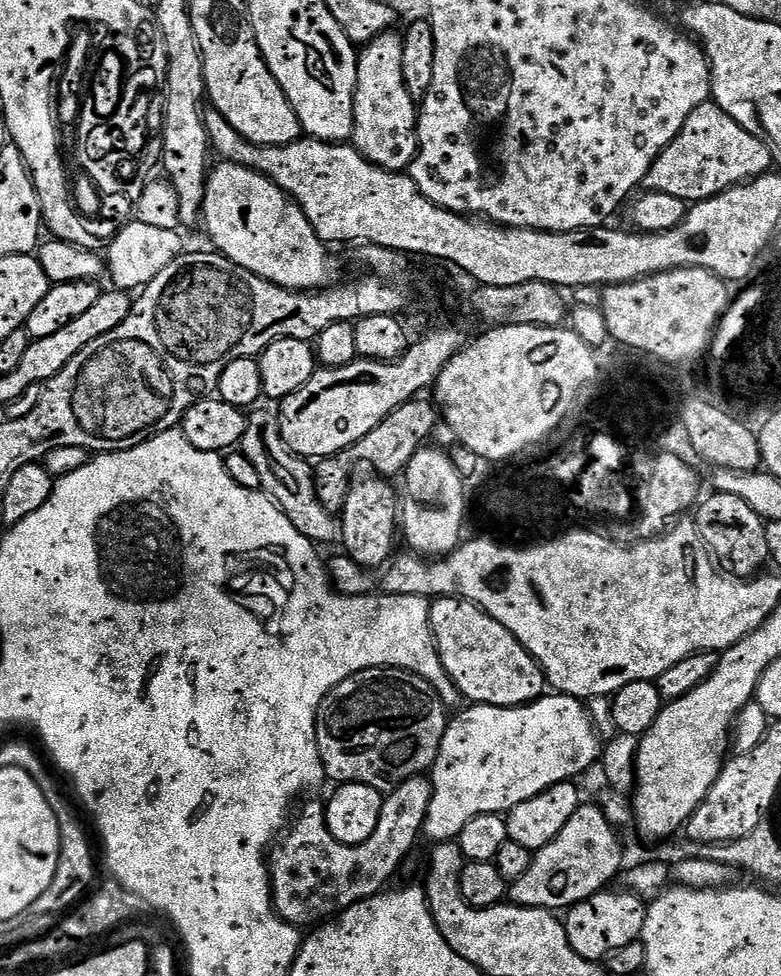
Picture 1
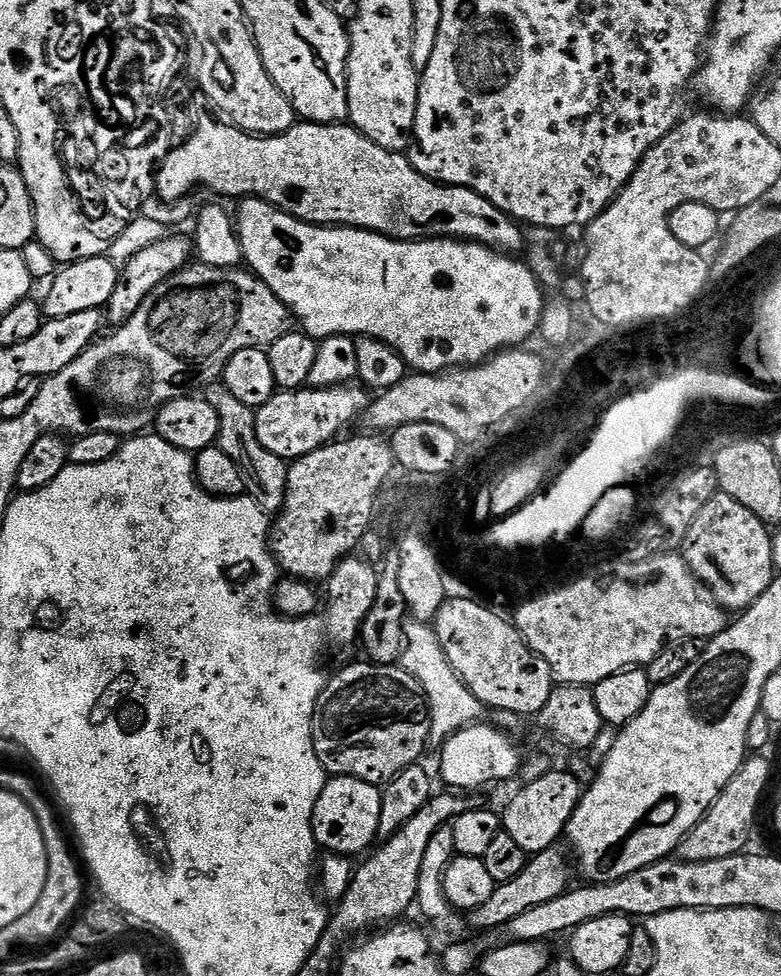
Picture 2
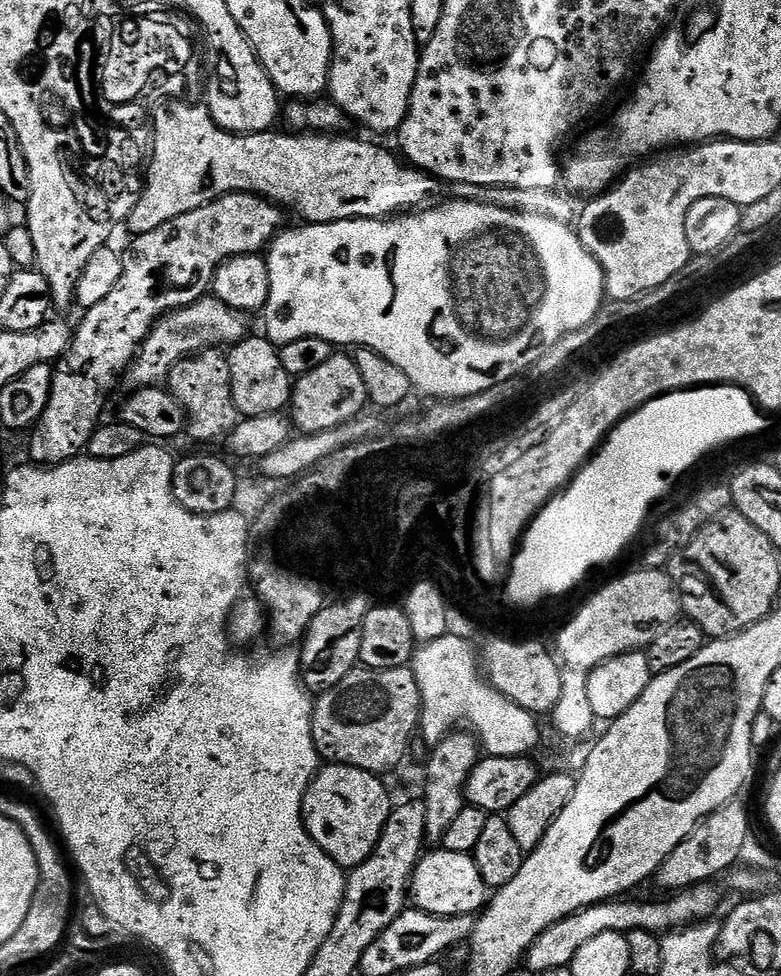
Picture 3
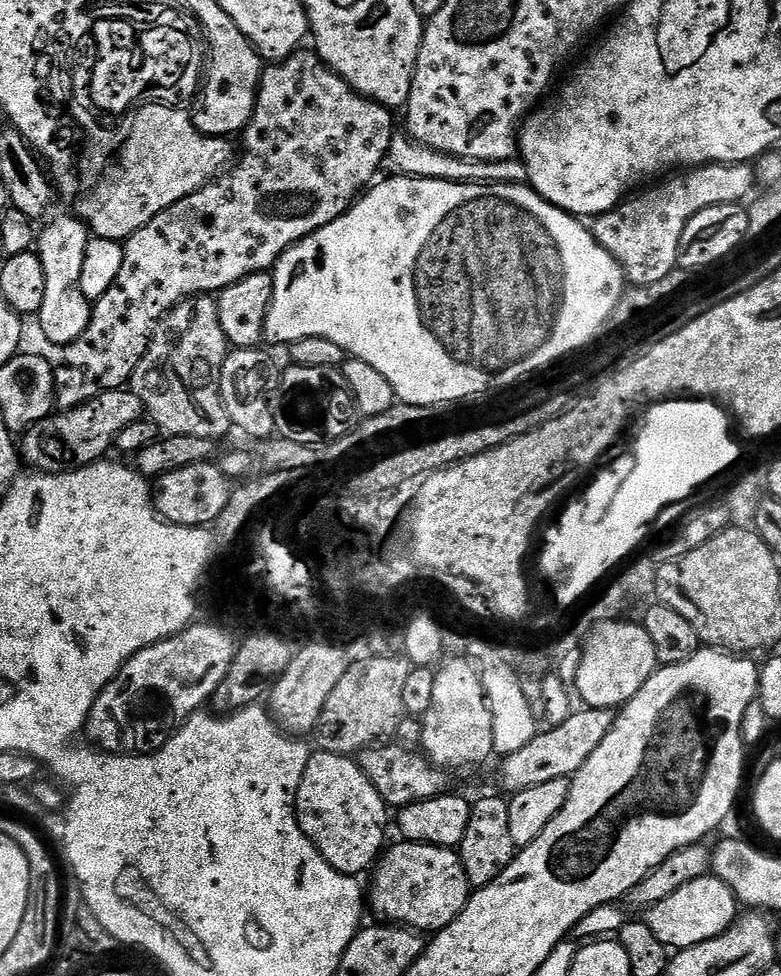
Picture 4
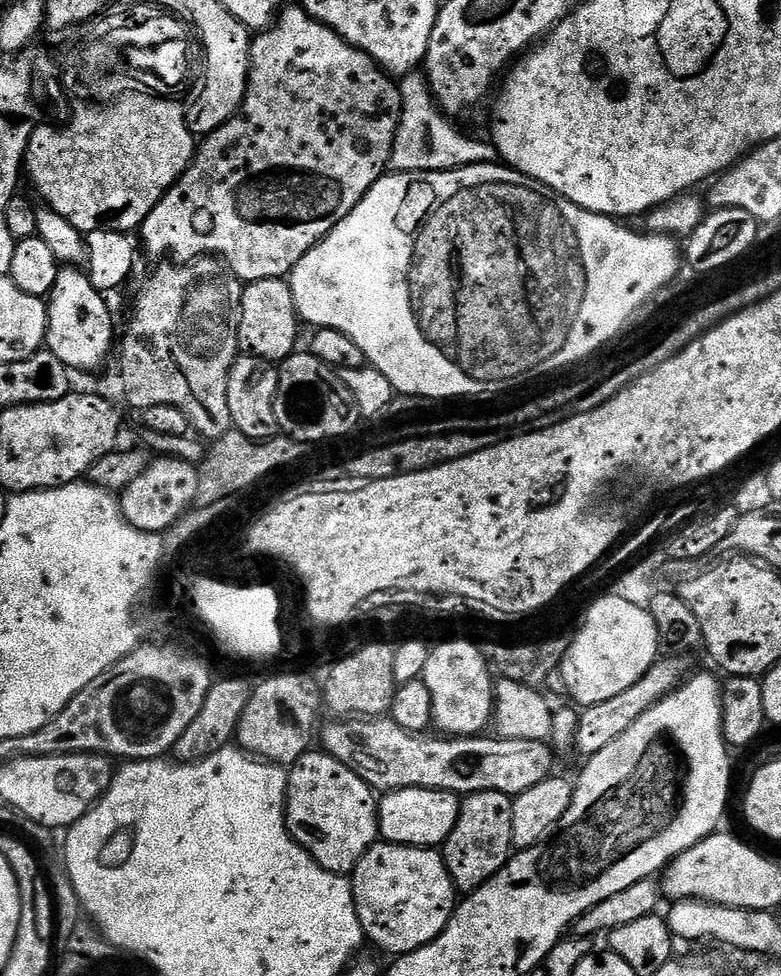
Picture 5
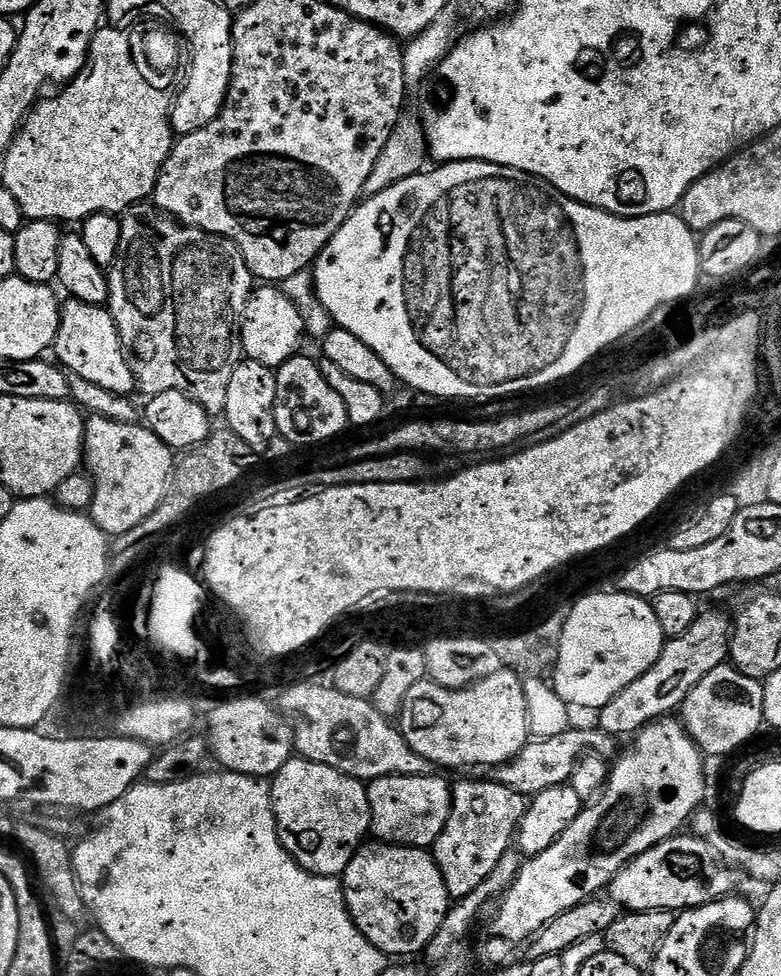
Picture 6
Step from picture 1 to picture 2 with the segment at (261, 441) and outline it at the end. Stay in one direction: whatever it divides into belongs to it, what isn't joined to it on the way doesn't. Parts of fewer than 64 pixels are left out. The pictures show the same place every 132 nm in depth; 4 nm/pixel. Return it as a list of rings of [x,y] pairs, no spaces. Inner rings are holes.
[[[217,382],[207,389],[206,399],[210,402],[210,406],[214,406],[214,410],[218,410],[220,429],[216,444],[226,454],[230,454],[234,462],[238,462],[238,470],[242,470],[244,475],[247,495],[255,500],[257,506],[263,508],[265,512],[279,513],[284,507],[286,498],[288,464],[282,458],[278,458],[278,454],[270,454],[270,450],[266,450],[262,442],[258,442],[255,411],[250,406],[238,402],[238,398],[234,398],[234,394],[230,394],[230,390],[226,390],[222,382]]]

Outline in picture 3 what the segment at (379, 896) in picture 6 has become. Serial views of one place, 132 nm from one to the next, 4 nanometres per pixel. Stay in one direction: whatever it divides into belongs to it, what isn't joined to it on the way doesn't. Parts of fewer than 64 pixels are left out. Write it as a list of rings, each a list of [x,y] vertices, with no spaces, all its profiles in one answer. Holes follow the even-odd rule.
[[[428,850],[421,855],[410,885],[410,900],[415,907],[435,916],[470,916],[479,913],[489,899],[490,890],[469,853]]]

